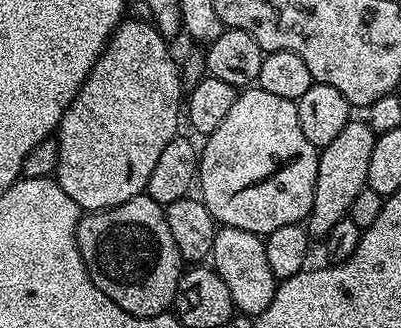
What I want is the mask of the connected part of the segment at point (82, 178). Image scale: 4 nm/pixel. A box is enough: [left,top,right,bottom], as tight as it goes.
[56,20,184,211]

